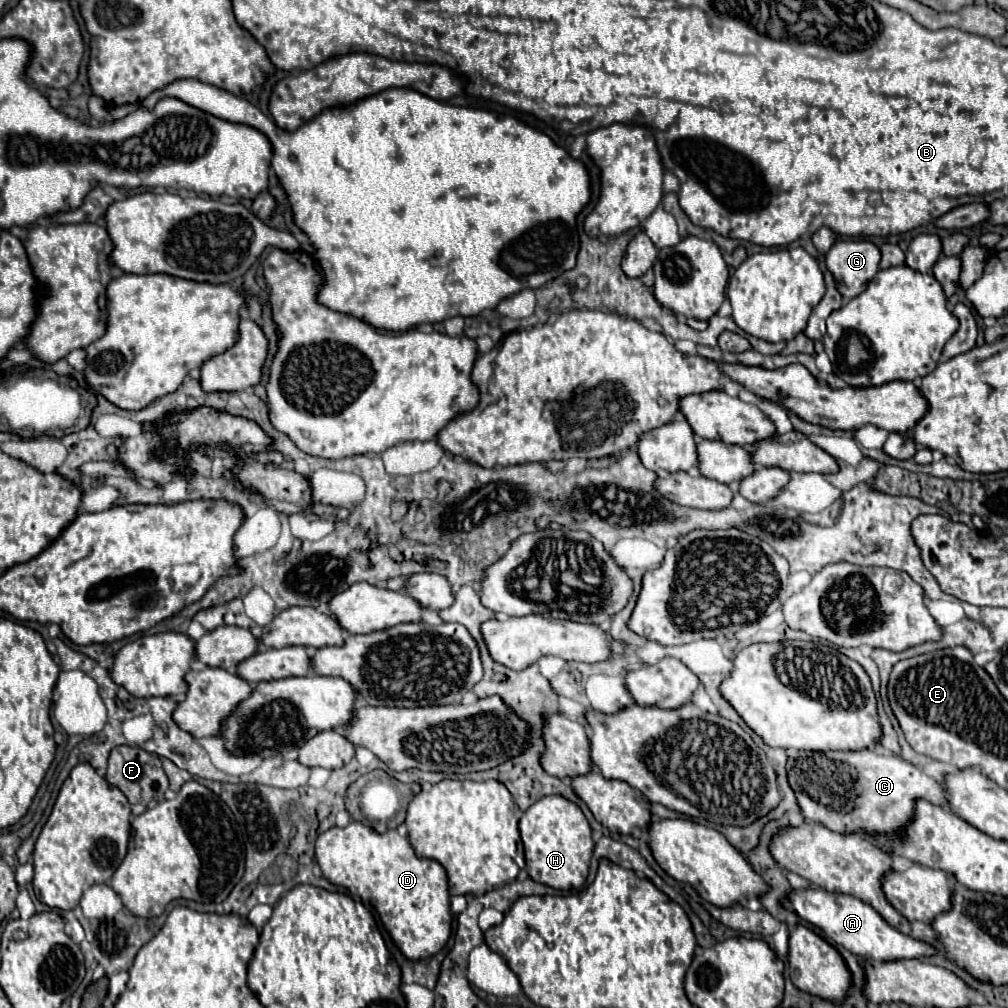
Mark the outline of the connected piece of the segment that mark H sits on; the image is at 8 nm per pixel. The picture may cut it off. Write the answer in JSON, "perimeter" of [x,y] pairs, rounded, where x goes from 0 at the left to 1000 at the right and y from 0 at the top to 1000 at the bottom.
{"perimeter":[[[541,790],[533,794],[519,806],[515,825],[521,841],[521,861],[531,875],[558,884],[573,883],[580,877],[590,837],[586,831],[586,819],[570,796],[559,790]]]}

